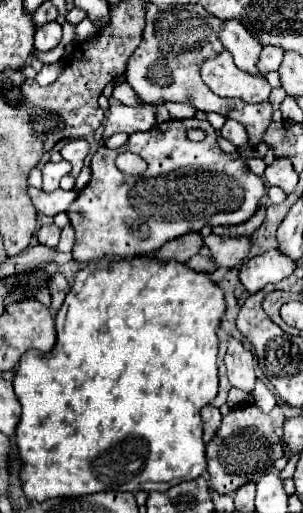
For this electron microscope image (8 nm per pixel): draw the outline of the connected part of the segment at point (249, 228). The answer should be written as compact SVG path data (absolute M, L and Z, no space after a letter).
M259 206L257 212L243 224L235 224L235 226L215 226L213 234L219 236L251 236L263 222L265 218L265 206Z

